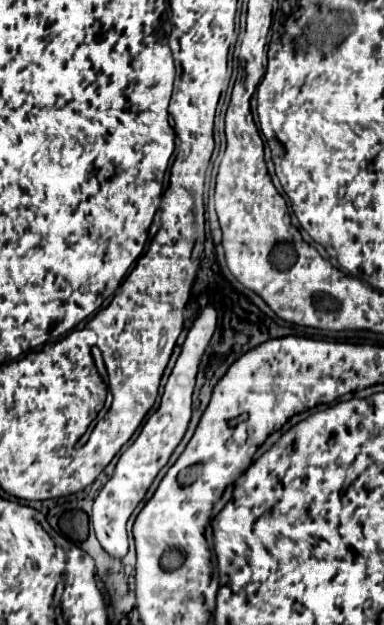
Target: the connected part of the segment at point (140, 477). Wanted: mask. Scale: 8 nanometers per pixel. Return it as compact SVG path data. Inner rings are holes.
M206 307L188 331L184 349L176 361L176 367L174 367L166 387L164 387L164 395L162 395L158 411L154 415L150 415L150 419L144 423L134 445L130 445L122 453L122 457L114 469L112 479L102 487L100 495L94 501L92 525L94 525L96 537L98 537L100 545L108 551L108 555L112 555L116 559L124 557L128 551L128 535L126 535L128 517L132 515L136 505L144 499L154 477L168 463L170 455L174 453L174 449L178 447L178 443L182 441L182 437L188 429L190 415L192 415L192 391L194 391L194 383L196 383L198 365L200 365L200 359L204 355L204 349L208 347L208 343L212 339L214 329L216 329L216 311L214 311L214 307ZM104 521L106 521L106 529L104 529Z

